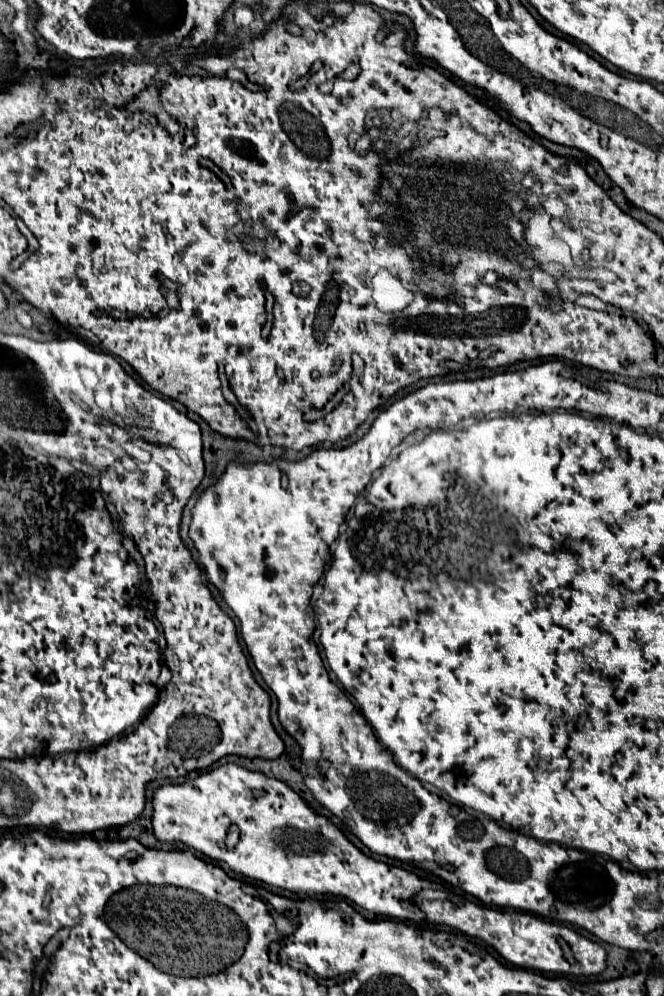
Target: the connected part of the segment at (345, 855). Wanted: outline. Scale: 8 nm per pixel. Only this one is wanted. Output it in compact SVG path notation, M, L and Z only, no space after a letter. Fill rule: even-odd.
M224 764L220 768L214 768L212 772L200 774L194 780L188 780L184 784L164 784L160 788L154 790L154 798L152 798L152 830L154 836L160 842L168 842L168 844L184 844L188 848L194 848L198 852L202 852L204 856L212 858L218 864L226 864L234 874L250 878L254 882L264 882L268 886L292 892L292 894L332 894L332 896L342 896L348 898L350 902L358 904L360 908L374 912L374 914L382 914L382 916L390 916L390 918L398 918L404 922L412 924L422 924L422 926L450 926L456 928L468 936L480 938L486 944L490 944L504 960L508 960L514 966L520 968L528 968L528 970L538 970L538 972L554 972L554 974L600 974L606 968L606 950L576 934L574 930L562 926L562 924L552 924L546 920L540 920L532 914L526 912L500 912L494 908L482 908L474 902L466 902L466 904L454 904L450 902L444 892L440 894L436 884L428 882L428 880L420 880L416 874L406 872L402 868L396 866L388 866L384 862L372 860L368 856L364 856L330 820L322 818L322 826L320 826L320 816L314 814L308 804L292 790L288 788L284 782L276 780L276 778L268 778L262 772L252 772L246 770L238 764ZM230 824L236 824L240 828L240 842L232 848L226 850L224 846L224 838L226 832L230 828ZM560 938L570 938L570 950L574 954L574 960L568 962L568 958L564 956L564 950L560 946Z

